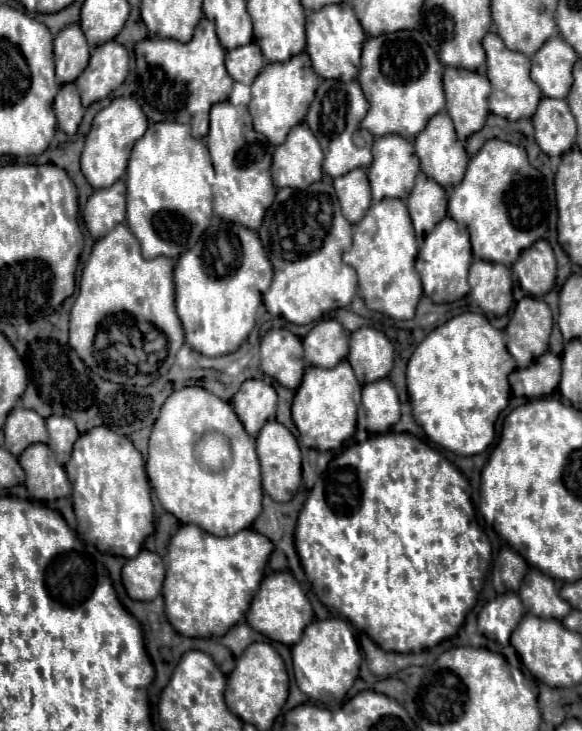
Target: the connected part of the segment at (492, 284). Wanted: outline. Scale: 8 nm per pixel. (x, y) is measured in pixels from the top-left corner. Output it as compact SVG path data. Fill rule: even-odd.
M473 260L469 272L471 298L485 314L505 316L513 304L511 270L503 264Z

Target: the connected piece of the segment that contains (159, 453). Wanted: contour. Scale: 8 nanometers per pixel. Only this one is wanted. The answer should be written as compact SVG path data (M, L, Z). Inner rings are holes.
M201 386L173 392L161 406L149 438L147 476L165 510L183 524L195 524L213 536L233 536L249 528L261 514L261 472L255 452L255 438L247 436L229 402ZM205 432L219 432L229 438L233 462L227 470L207 470L195 454L195 444Z

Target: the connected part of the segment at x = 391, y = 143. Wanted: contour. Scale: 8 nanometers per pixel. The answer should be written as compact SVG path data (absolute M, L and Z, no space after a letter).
M381 136L373 144L373 164L369 168L369 182L371 182L371 194L373 202L379 202L383 198L399 198L407 200L411 194L411 188L415 184L415 176L419 172L419 158L415 154L415 148L409 140L403 136Z

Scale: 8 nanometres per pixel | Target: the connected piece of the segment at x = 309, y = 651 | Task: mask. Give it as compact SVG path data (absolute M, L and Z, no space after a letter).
M341 618L311 622L303 632L303 640L291 648L291 654L293 654L295 680L301 692L331 708L343 702L345 694L353 686L355 678L359 676L359 664L361 664L359 644L349 624Z

